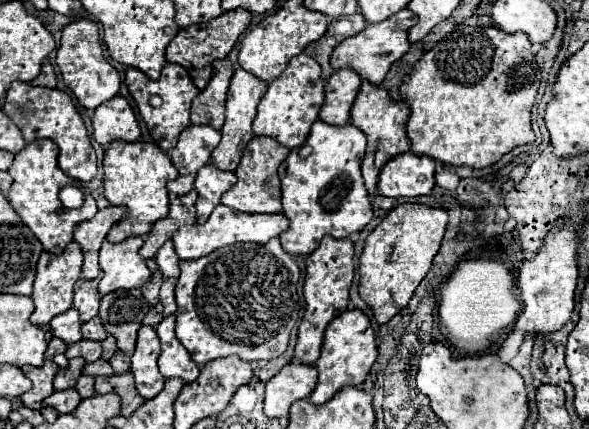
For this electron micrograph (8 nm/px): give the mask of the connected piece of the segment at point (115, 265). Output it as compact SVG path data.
M130 237L122 243L104 241L100 249L100 267L104 277L98 283L100 295L142 287L150 279L150 269L140 257L138 249L142 247L142 237Z

